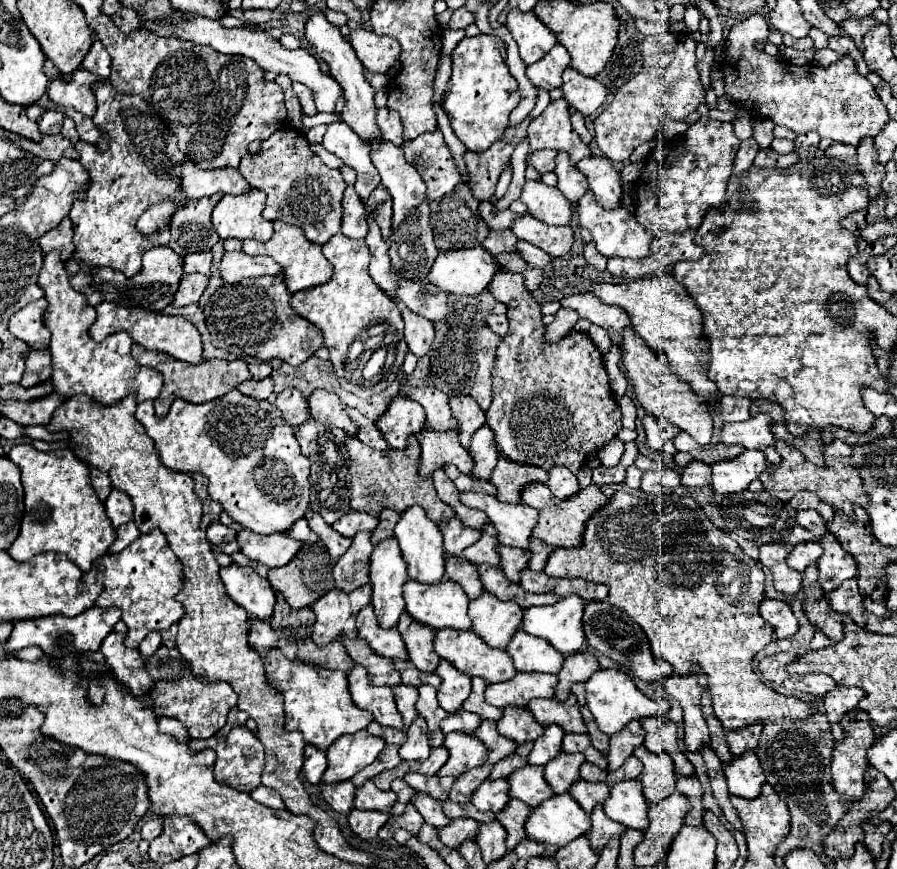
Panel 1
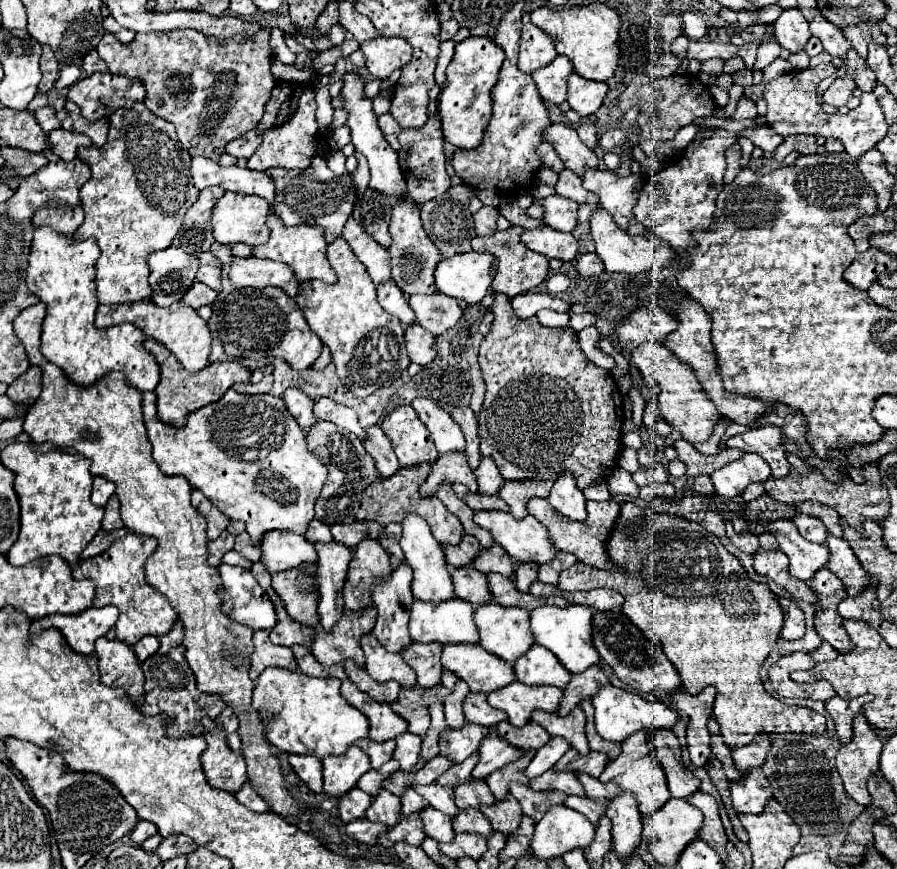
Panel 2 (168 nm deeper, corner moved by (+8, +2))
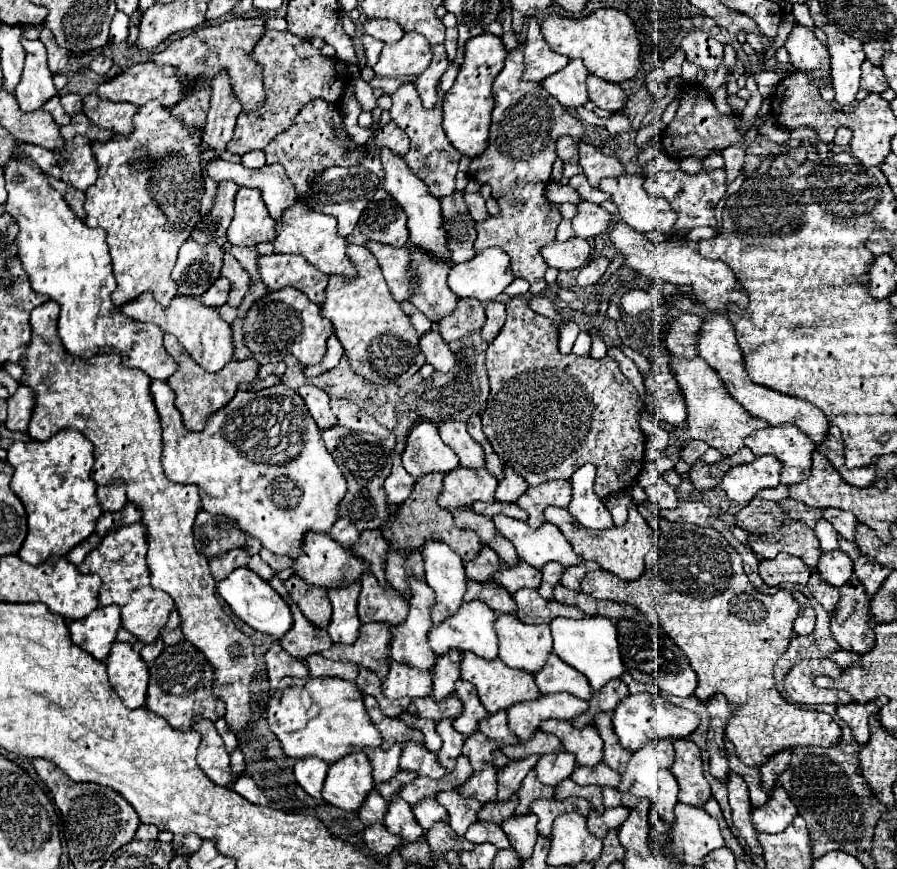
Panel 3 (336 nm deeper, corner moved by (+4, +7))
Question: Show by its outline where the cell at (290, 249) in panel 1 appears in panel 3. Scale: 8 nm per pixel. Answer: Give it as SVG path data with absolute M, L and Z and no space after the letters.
M294 206L294 208L286 210L282 224L276 226L278 236L274 240L274 252L278 252L278 254L300 254L310 264L314 264L316 268L320 268L322 272L328 272L328 274L344 274L348 278L358 276L356 266L350 262L350 258L346 254L348 240L338 236L336 224L338 224L338 220L334 216L308 210L306 206Z

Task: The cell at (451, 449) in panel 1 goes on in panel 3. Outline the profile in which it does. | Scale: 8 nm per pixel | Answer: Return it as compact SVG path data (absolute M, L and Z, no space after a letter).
M456 468L456 472L448 472L444 476L442 496L438 504L442 508L456 512L462 508L472 508L474 502L494 502L494 492L498 488L498 480L486 470L468 470Z

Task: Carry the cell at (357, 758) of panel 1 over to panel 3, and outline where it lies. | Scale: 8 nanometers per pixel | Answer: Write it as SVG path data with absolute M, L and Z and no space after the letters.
M366 754L346 756L328 768L328 776L322 788L322 798L346 812L358 812L368 792L374 788L370 762Z

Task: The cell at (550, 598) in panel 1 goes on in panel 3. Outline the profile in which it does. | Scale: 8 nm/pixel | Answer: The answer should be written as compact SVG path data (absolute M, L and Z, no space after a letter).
M528 588L514 592L512 598L518 604L516 618L524 624L550 624L558 616L576 618L576 620L580 620L584 616L576 606L558 604L556 600L552 600L552 602L542 600L542 596L536 590L528 590Z

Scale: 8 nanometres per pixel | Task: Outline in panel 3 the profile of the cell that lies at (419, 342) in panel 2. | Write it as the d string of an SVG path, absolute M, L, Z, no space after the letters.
M436 330L420 338L420 350L424 352L426 362L432 364L438 372L450 372L450 368L454 368L456 364L454 354L450 352L448 344L442 340L442 336Z

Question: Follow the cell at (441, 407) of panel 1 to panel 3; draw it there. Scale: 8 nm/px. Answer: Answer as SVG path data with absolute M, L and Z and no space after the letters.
M464 422L440 424L442 440L458 454L460 466L464 468L482 468L484 466L484 450L482 446L468 434Z

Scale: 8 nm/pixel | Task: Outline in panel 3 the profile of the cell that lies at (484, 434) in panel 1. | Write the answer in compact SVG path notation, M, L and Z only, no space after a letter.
M506 466L504 468L504 474L506 474L506 478L504 480L500 480L500 484L498 484L498 492L496 492L496 500L498 502L518 502L518 498L528 490L528 484L526 484L526 480L520 476L520 474L516 474L510 466Z

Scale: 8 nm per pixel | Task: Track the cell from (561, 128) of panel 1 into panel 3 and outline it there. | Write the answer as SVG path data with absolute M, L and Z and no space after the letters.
M580 142L578 146L580 146L580 166L584 168L584 174L588 176L588 182L592 186L598 186L600 180L606 176L618 178L624 174L624 166L618 162L618 158L606 156L604 152L586 142Z

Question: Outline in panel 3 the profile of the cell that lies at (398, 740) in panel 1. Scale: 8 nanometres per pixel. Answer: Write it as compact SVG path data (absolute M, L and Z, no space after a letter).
M394 744L386 752L380 750L380 748L366 748L364 754L370 760L374 784L386 782L386 780L390 780L392 776L396 776L400 772L400 766L398 766L398 760L400 760L400 754L402 754L402 746L400 744Z

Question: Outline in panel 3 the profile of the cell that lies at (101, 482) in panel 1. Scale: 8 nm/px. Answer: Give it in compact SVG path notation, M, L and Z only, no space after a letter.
M116 484L116 486L98 486L98 500L104 508L104 512L116 512L126 506L126 490Z

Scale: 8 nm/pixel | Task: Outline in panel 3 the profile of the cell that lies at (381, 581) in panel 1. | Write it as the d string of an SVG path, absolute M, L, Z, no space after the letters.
M410 578L408 582L410 582L410 588L412 588L412 598L408 602L410 612L408 612L408 618L406 618L406 622L402 626L392 628L390 656L392 656L394 662L414 666L414 668L418 668L422 672L432 672L432 668L436 664L436 656L434 656L432 648L428 646L428 632L432 628L430 610L432 610L432 604L434 604L434 592L430 592L430 588L428 588L426 582L418 582L414 578Z

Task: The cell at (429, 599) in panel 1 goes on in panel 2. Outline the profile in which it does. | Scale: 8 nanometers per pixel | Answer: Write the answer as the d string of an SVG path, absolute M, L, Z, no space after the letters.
M452 597L448 601L418 601L414 599L412 609L410 609L410 637L412 641L418 643L430 643L430 641L440 641L440 643L478 643L478 629L472 619L474 605L468 601L462 601L458 597Z

